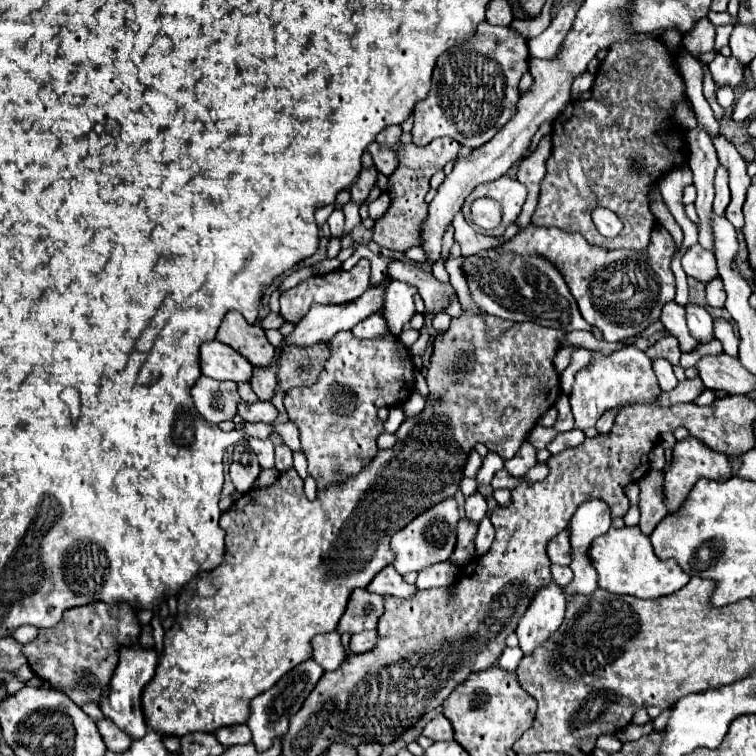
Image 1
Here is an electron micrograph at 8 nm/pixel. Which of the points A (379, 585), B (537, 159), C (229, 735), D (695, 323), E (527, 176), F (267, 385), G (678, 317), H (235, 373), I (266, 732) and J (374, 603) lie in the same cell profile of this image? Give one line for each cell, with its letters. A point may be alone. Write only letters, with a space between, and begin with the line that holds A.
A
B E
C
D
F
G
H
I
J

